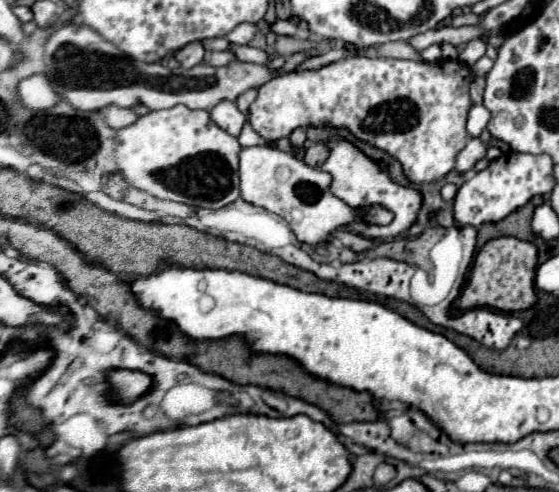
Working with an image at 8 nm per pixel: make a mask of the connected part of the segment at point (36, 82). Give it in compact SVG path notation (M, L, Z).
M33 75L29 79L23 79L19 83L19 95L23 105L29 109L47 109L59 101L45 75Z

